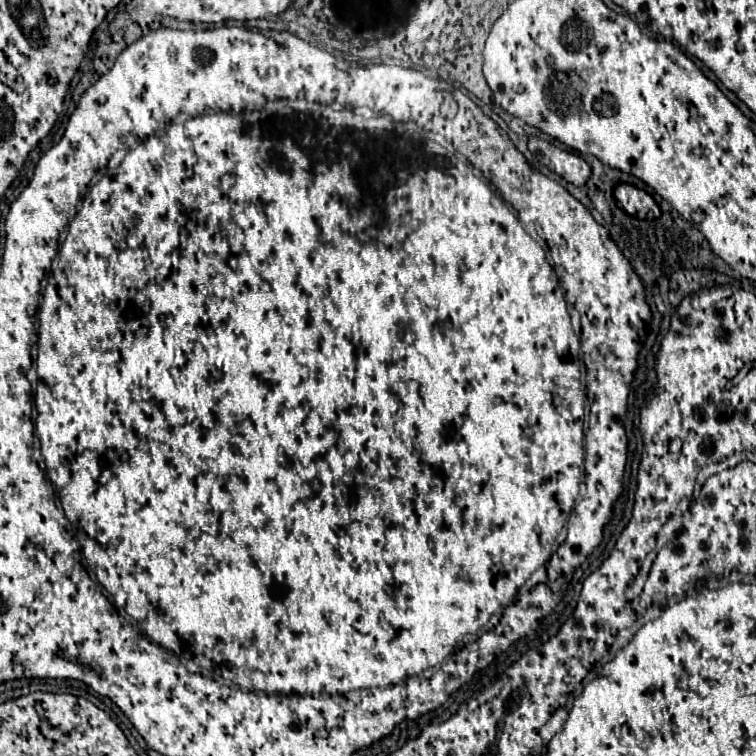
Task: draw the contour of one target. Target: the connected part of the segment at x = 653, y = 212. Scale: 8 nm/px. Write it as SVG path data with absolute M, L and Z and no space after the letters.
M618 184L614 188L614 198L616 198L616 204L626 214L636 216L640 220L652 220L652 218L658 218L660 216L660 208L654 202L654 198L648 192L638 190L636 186Z

